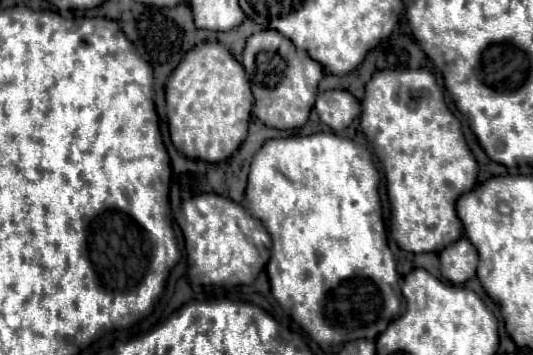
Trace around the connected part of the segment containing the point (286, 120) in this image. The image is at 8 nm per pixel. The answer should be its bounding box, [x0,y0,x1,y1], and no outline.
[243,29,323,129]

